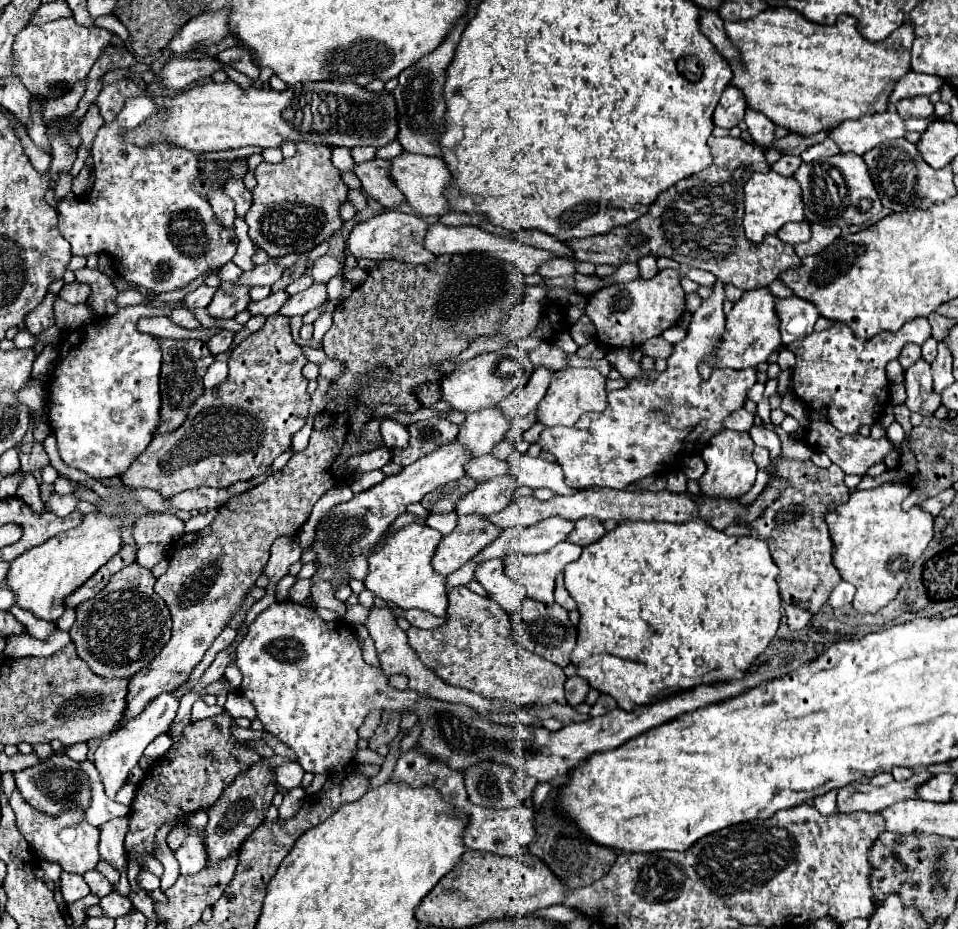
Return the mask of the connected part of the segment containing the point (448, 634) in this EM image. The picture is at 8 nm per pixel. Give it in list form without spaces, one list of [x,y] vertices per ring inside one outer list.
[[[466,586],[448,590],[446,622],[434,630],[410,628],[408,642],[420,660],[446,684],[462,686],[488,700],[508,700],[520,708],[534,704],[566,704],[564,668],[518,646],[512,634],[510,616],[490,598],[478,596]]]

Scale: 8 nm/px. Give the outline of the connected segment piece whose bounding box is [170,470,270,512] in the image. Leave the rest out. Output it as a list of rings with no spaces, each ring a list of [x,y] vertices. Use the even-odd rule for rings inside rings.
[[[270,470],[264,476],[260,476],[260,478],[256,476],[254,480],[232,484],[230,488],[206,488],[206,486],[194,488],[190,492],[176,494],[170,500],[172,500],[172,504],[178,510],[186,510],[186,512],[190,512],[190,510],[202,510],[202,508],[214,510],[214,508],[220,508],[222,504],[226,504],[226,500],[230,500],[232,496],[238,496],[238,494],[242,494],[242,492],[246,492],[246,490],[262,484],[268,478],[268,474],[270,474]]]

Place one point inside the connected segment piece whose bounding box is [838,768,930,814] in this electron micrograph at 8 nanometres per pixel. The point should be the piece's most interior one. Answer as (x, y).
(857, 796)

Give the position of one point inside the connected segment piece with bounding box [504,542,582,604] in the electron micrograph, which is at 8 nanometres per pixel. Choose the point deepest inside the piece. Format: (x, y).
(537, 573)

